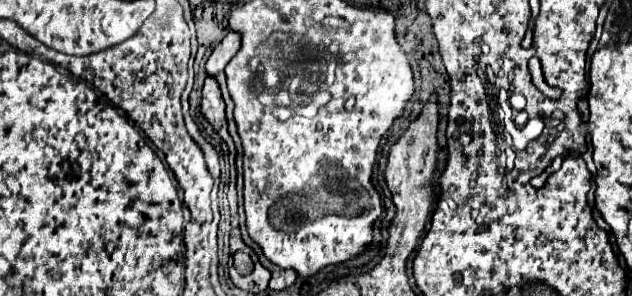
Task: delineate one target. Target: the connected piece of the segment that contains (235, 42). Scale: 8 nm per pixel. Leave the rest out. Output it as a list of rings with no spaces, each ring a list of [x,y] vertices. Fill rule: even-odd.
[[[229,30],[229,34],[221,40],[221,44],[213,50],[213,54],[211,54],[209,60],[207,60],[207,66],[205,66],[205,68],[207,68],[207,74],[217,76],[217,82],[219,82],[223,94],[227,92],[227,84],[225,84],[225,72],[223,72],[223,68],[225,68],[227,62],[237,54],[239,46],[241,46],[241,36],[239,36],[239,32]]]

